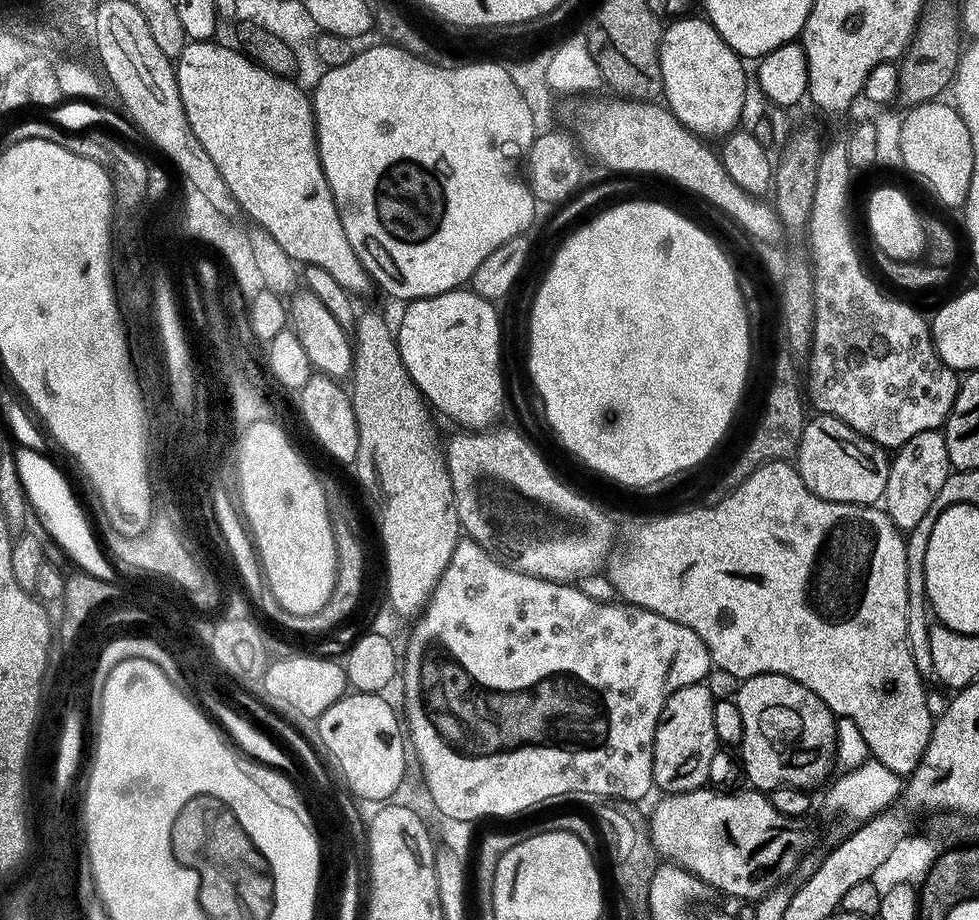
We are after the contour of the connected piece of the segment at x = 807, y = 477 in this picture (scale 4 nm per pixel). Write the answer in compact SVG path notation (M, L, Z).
M816 414L805 423L802 430L800 445L794 457L794 467L800 473L802 482L818 498L826 498L830 502L842 502L843 504L870 504L879 505L884 498L886 490L886 478L890 456L885 449L879 448L874 441L858 434L846 422L842 422L833 416Z

